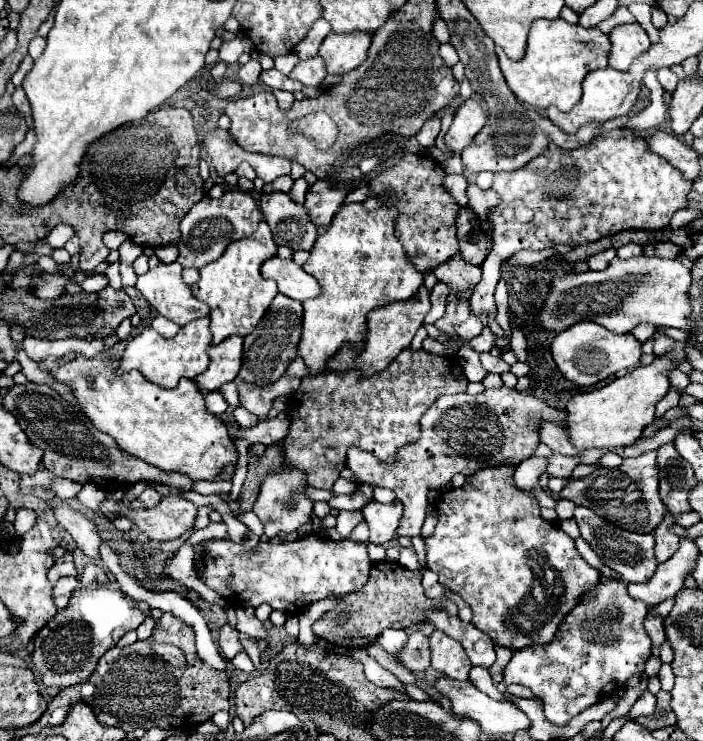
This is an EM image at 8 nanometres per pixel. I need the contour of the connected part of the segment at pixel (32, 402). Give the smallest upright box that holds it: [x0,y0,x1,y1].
[3,381,191,491]

